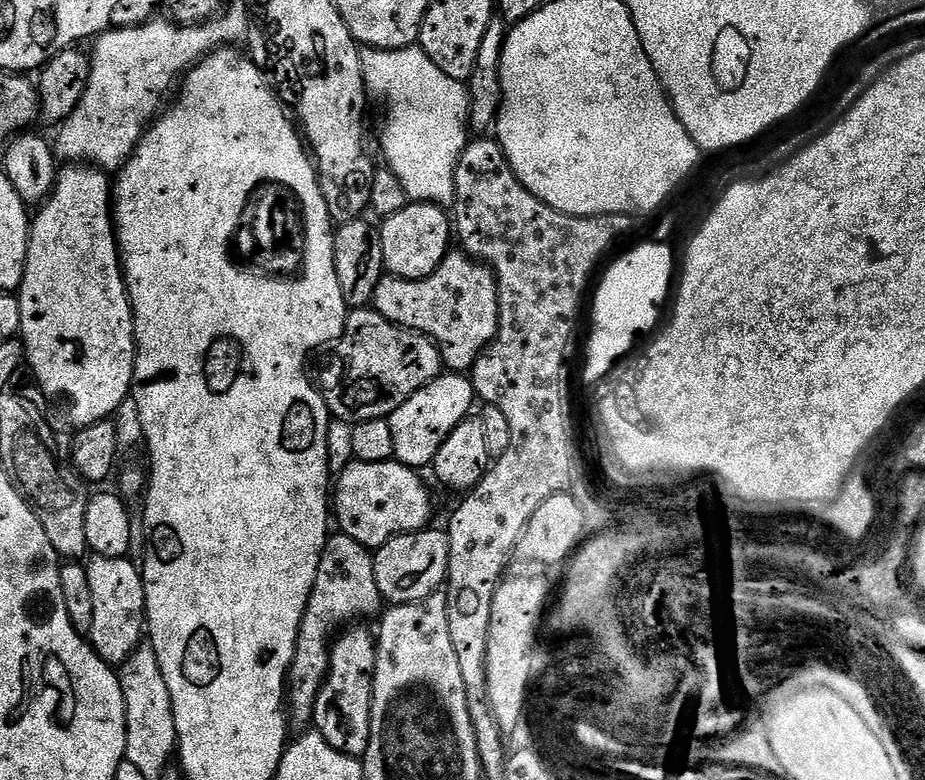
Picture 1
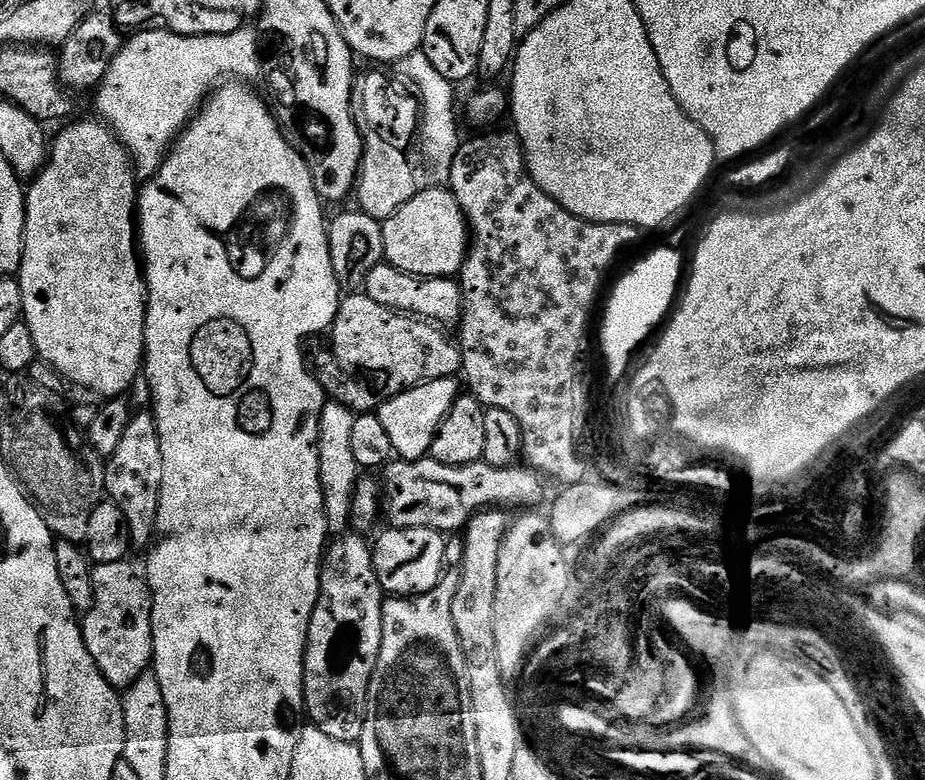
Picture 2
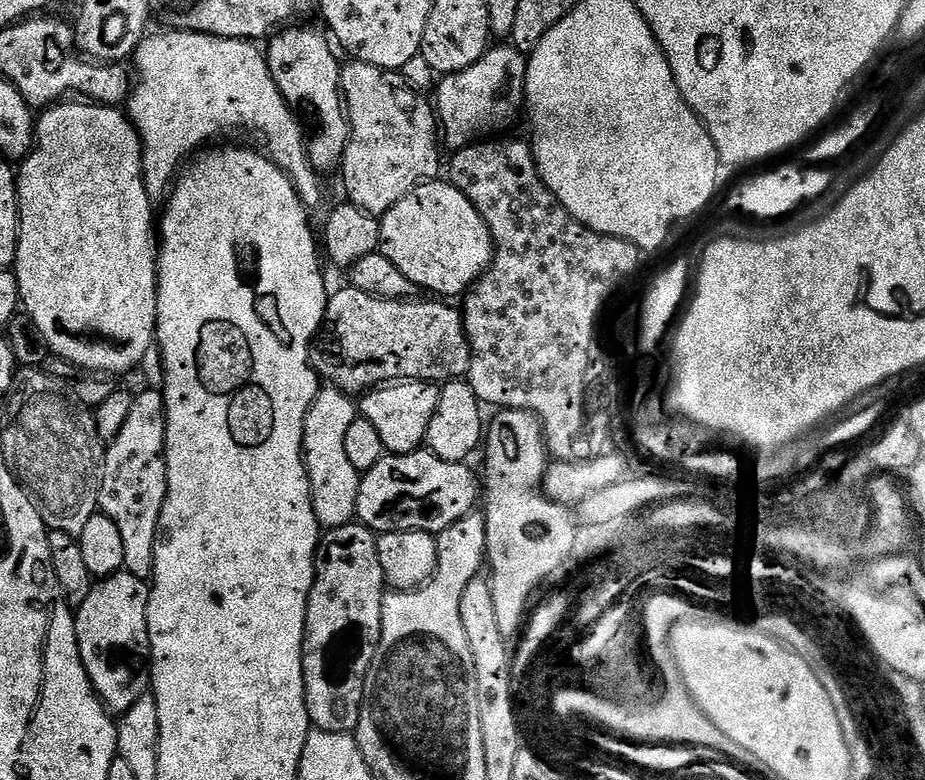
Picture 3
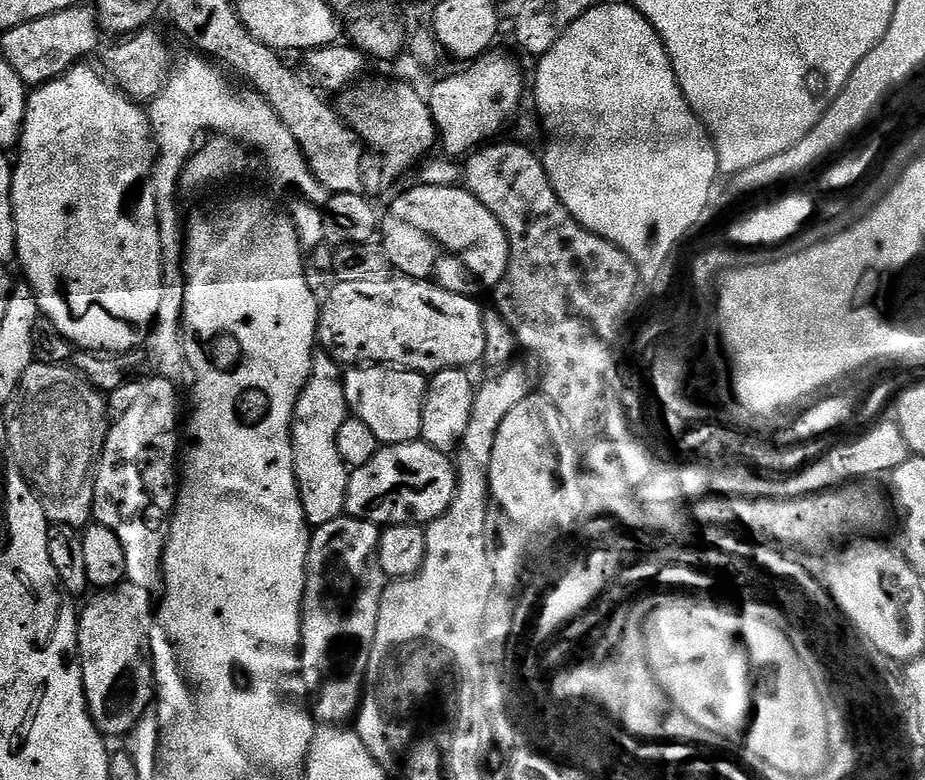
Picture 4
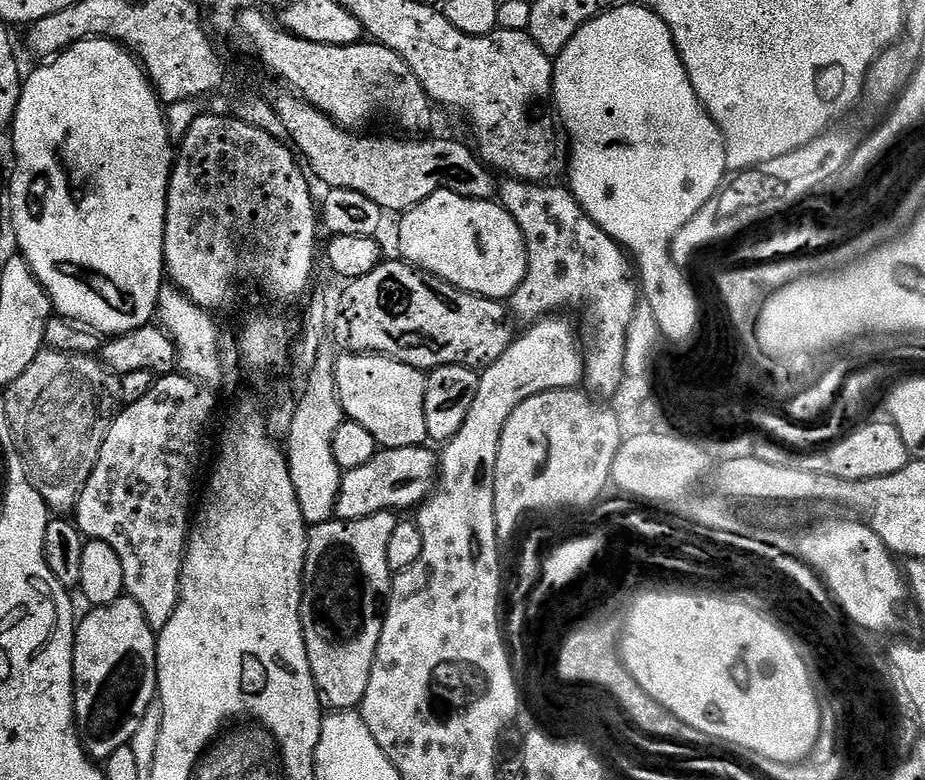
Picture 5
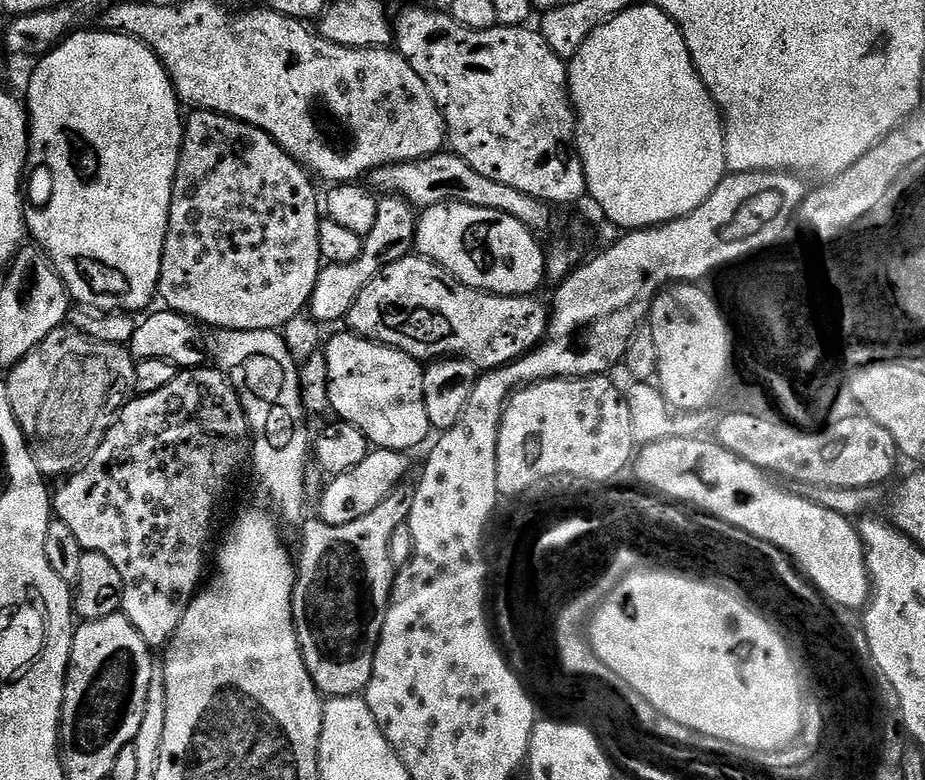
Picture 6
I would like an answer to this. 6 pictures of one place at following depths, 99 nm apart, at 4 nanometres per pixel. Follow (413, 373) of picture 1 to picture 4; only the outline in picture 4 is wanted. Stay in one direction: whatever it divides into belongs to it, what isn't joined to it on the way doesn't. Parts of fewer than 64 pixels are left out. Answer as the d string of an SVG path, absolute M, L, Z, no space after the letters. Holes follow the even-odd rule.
M393 275L391 278L382 280L363 280L362 282L336 282L329 290L328 297L323 297L320 305L320 326L318 329L319 347L325 350L328 355L336 360L341 366L395 366L401 370L409 372L423 372L425 374L435 374L447 368L471 369L471 364L480 364L484 358L486 350L486 326L484 325L483 307L479 308L473 297L463 296L457 292L451 292L445 288L440 288L431 280L413 280L411 276Z

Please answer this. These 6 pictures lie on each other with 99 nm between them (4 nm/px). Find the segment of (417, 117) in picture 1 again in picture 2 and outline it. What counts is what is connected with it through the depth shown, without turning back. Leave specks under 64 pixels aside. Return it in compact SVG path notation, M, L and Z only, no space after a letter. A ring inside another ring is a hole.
M424 51L410 54L400 61L398 71L416 87L415 95L418 97L419 107L422 115L419 117L418 143L424 151L424 160L440 175L440 178L447 178L450 174L450 166L454 162L454 154L460 149L462 135L460 128L456 125L456 92L453 81L442 78L430 58L426 58Z

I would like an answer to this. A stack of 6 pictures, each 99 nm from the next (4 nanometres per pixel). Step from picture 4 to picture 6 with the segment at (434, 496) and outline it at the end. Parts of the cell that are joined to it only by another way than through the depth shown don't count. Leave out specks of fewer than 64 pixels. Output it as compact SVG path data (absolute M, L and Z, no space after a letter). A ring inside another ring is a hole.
M385 448L369 451L368 456L362 458L362 462L358 462L358 466L354 466L354 470L346 470L346 474L331 477L327 481L328 485L325 486L324 493L320 496L318 519L323 524L330 526L346 526L346 522L354 522L358 518L362 518L362 514L370 514L370 510L374 510L374 506L378 506L378 502L382 502L382 498L390 495L396 485L405 483L407 476L404 475L408 472L408 459L409 457L403 452L395 452Z

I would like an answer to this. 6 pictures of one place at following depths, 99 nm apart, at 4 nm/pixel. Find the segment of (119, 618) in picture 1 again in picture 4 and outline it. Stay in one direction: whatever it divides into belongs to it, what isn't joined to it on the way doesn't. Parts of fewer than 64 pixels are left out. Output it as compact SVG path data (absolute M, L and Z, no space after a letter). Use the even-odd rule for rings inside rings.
M116 585L96 594L78 616L78 663L88 699L88 713L105 737L127 737L133 726L153 707L156 675L152 669L153 597L142 586Z

